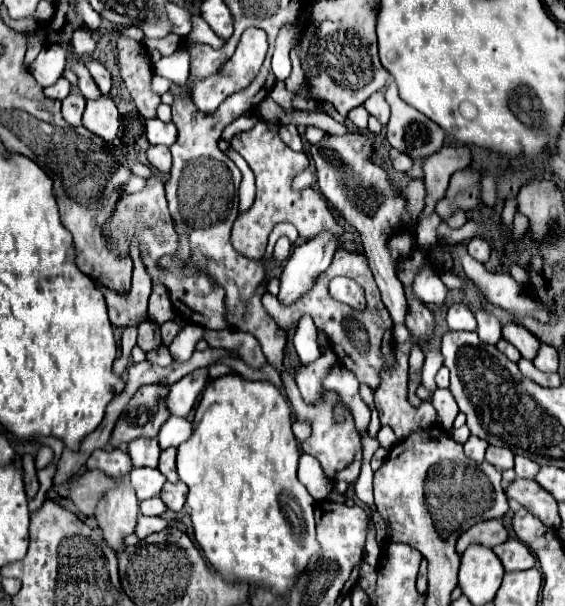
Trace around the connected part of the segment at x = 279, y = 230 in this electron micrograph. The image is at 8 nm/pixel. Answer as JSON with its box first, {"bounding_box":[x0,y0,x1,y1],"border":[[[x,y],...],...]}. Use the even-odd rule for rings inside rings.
{"bounding_box":[264,222,299,260],"border":[[[288,222],[277,224],[274,227],[274,230],[270,232],[270,238],[268,238],[268,250],[266,250],[266,254],[264,254],[264,260],[268,260],[268,258],[272,256],[272,248],[274,248],[276,240],[278,240],[280,236],[288,236],[290,241],[294,243],[299,237],[299,234],[297,229]]]}

